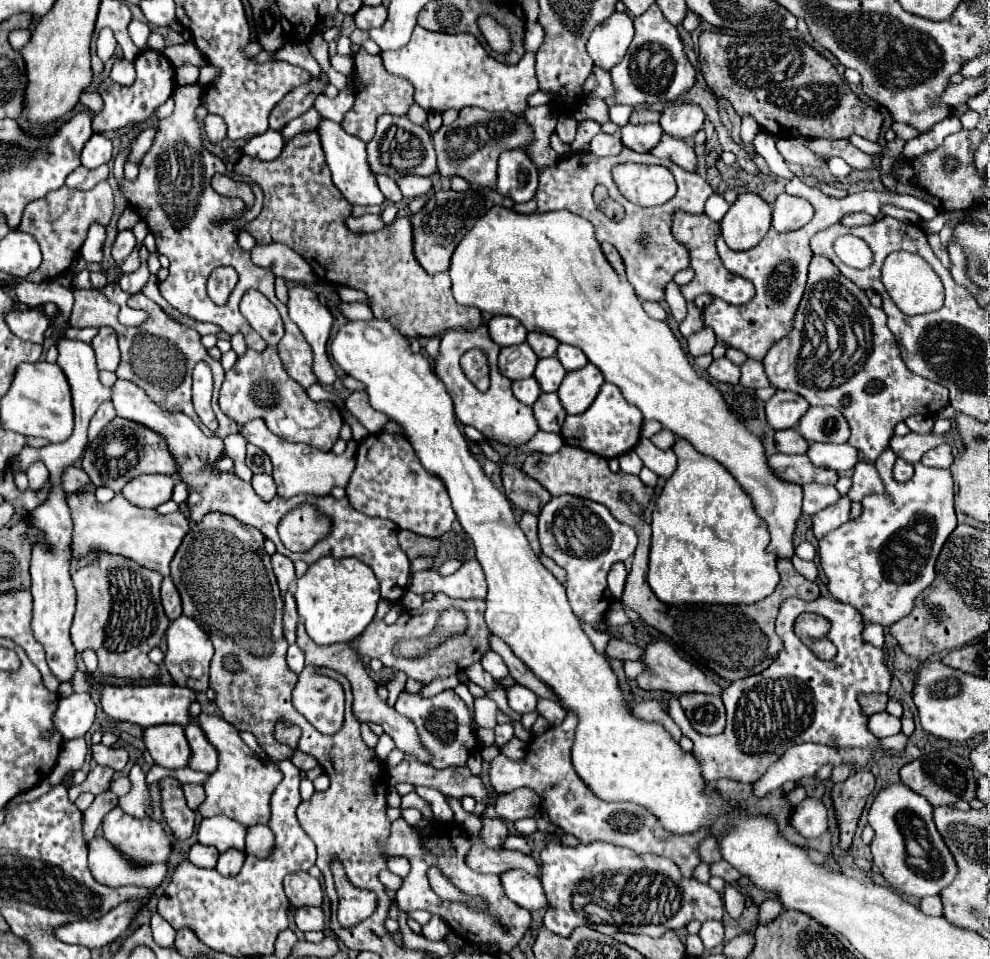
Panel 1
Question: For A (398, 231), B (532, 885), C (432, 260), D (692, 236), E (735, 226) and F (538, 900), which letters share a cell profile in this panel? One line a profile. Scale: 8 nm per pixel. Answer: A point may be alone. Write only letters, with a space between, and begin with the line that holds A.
A
B F
C
D
E

